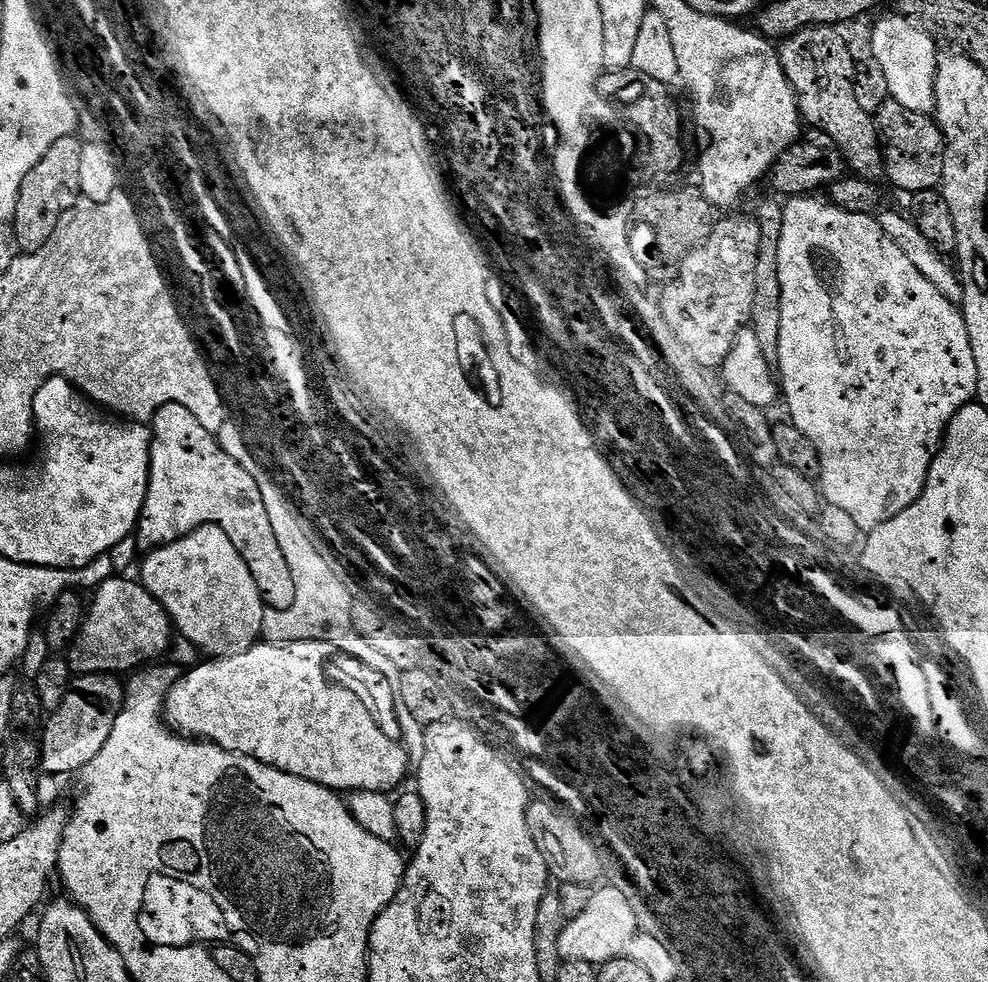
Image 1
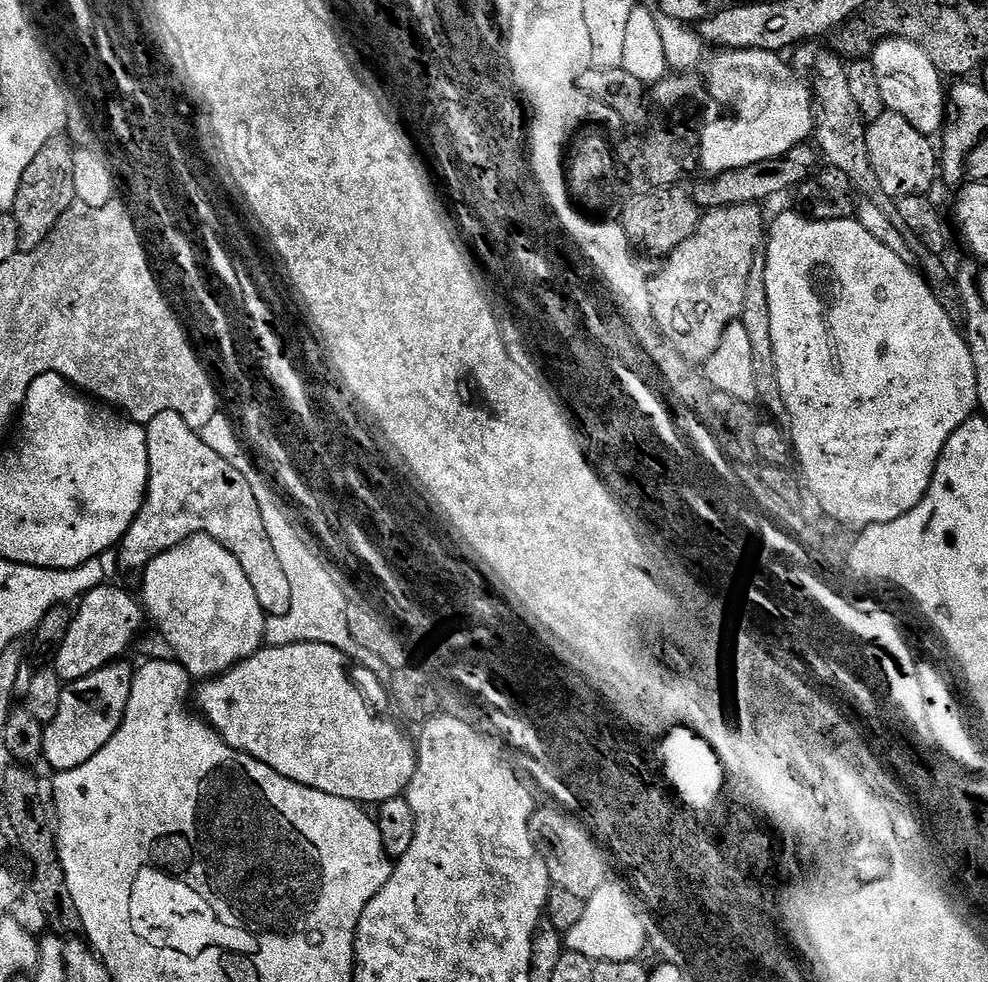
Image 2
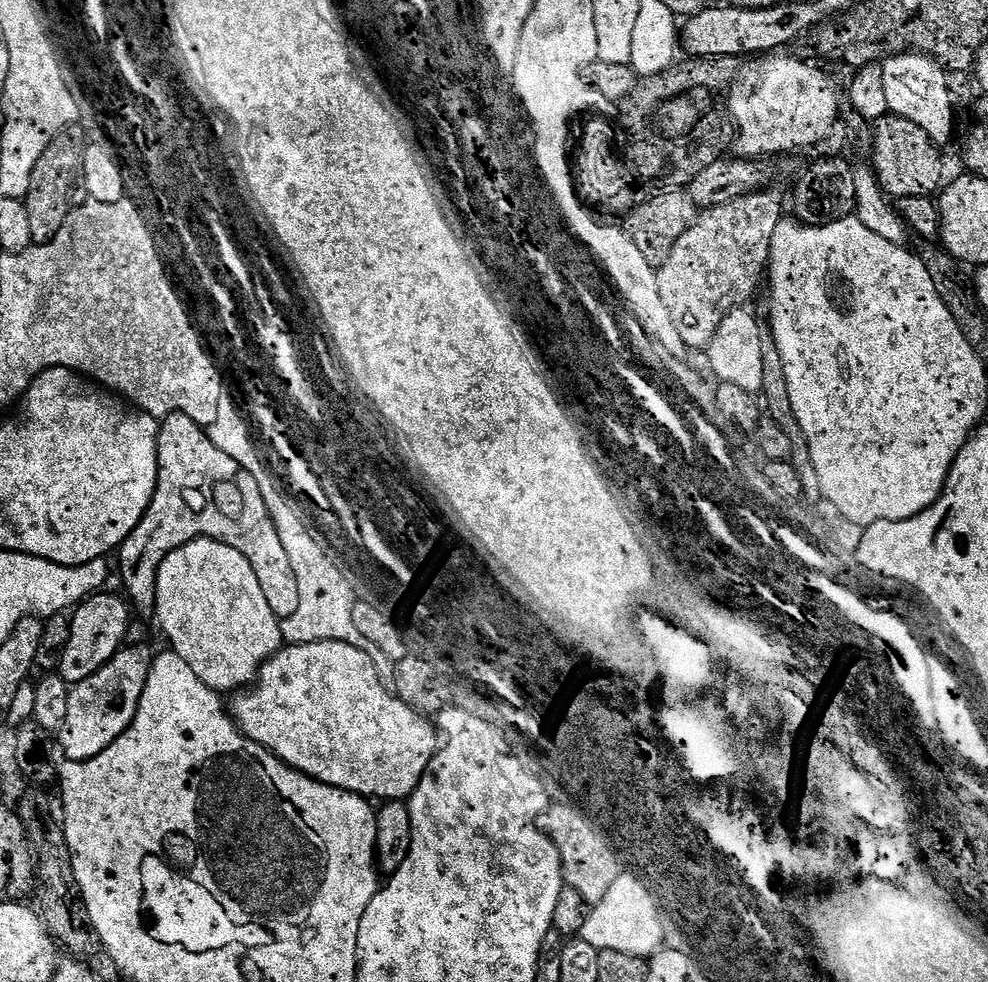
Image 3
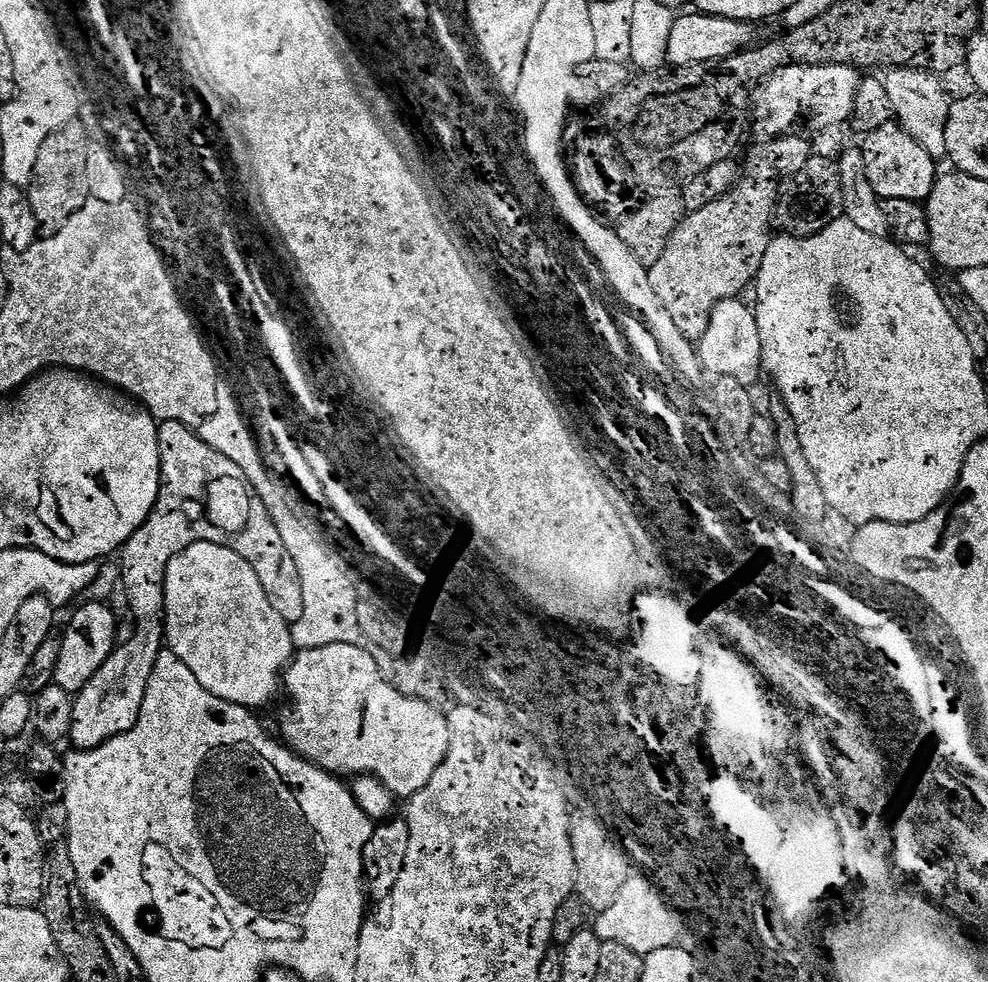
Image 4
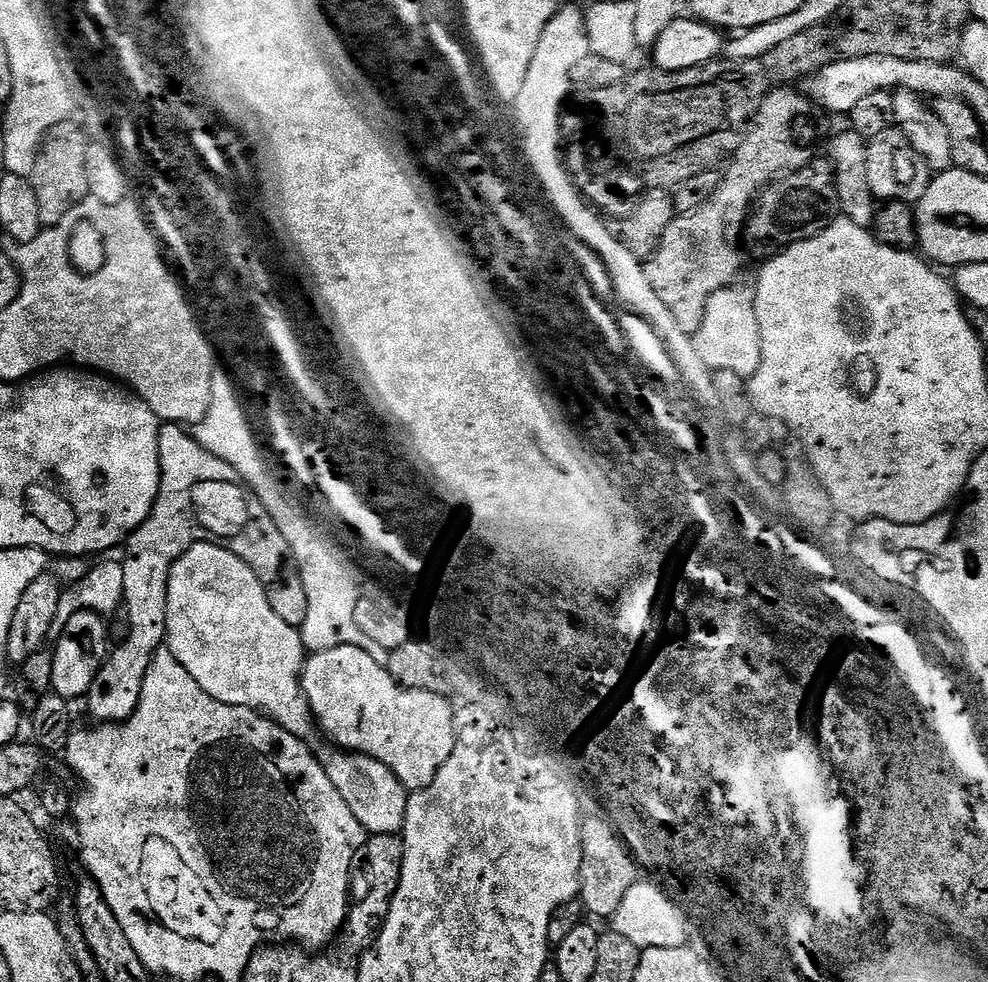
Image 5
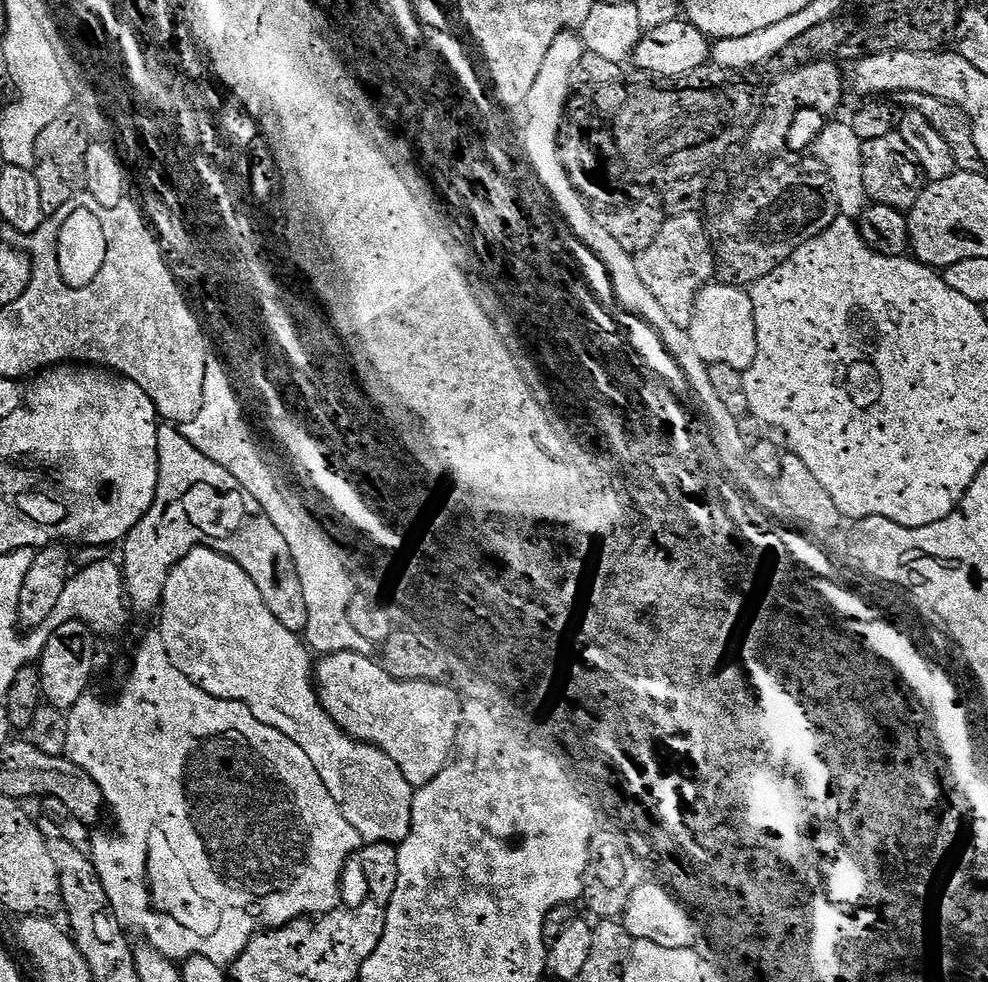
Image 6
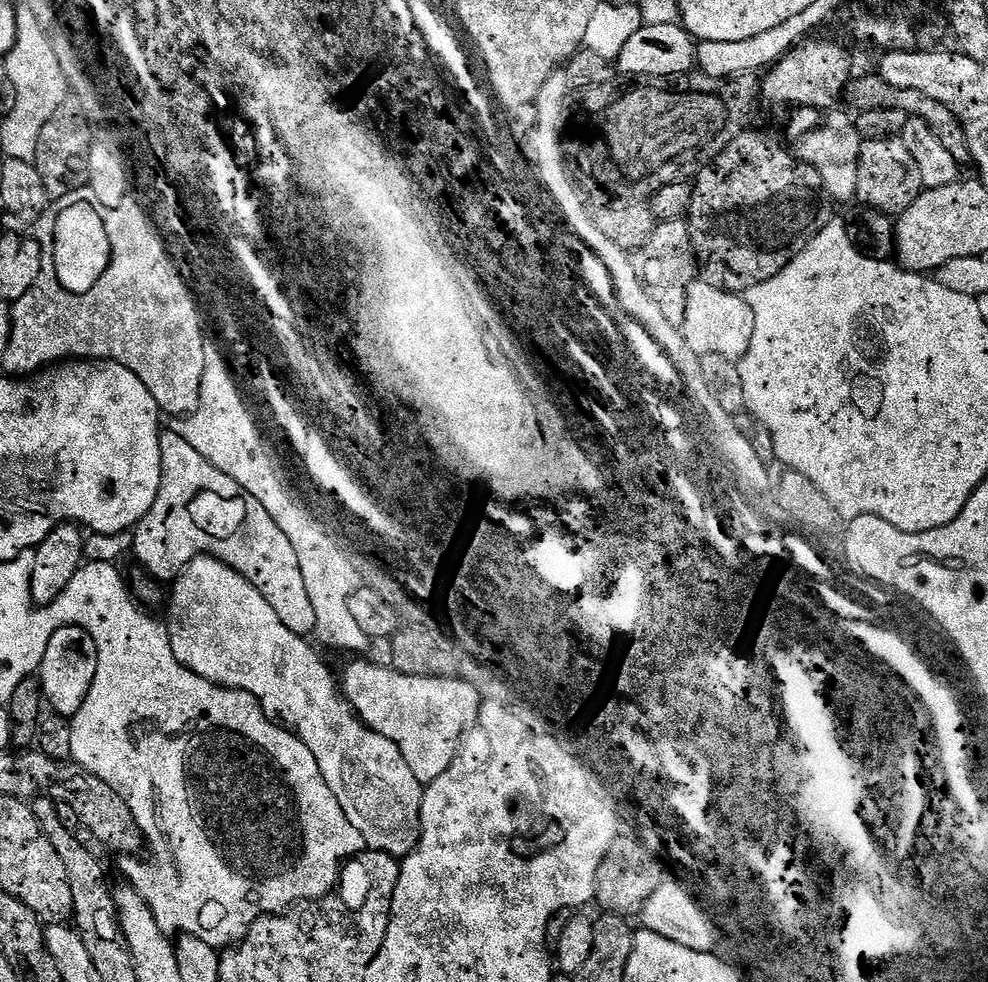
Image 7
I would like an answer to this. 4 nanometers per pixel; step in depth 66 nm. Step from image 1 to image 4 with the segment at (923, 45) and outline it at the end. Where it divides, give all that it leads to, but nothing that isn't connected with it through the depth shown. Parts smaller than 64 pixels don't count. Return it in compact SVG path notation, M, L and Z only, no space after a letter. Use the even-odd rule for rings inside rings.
M893 68L883 77L886 94L890 94L890 106L895 123L901 124L933 158L946 157L946 118L950 96L944 93L937 77L927 70L918 68Z

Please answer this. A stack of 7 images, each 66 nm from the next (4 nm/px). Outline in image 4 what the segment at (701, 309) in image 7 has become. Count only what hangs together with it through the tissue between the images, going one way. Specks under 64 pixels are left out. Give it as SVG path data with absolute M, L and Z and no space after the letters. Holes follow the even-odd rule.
M725 298L712 306L706 334L698 341L700 364L709 377L735 378L749 386L762 376L762 338L758 334L755 311L740 298Z

